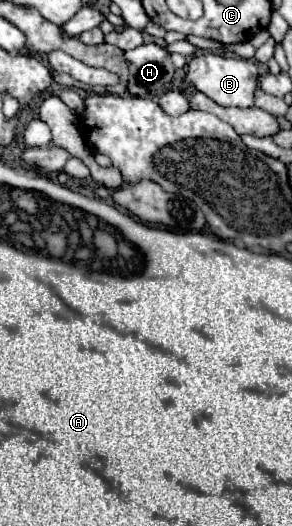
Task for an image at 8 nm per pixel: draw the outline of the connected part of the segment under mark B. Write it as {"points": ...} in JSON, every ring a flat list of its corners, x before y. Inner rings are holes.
{"points":[[219,53,193,55,185,73,187,83,191,83,197,91,205,93,209,99,213,99,217,105,223,107,253,107,253,93,257,89,257,79,259,79,259,67,255,61]]}

